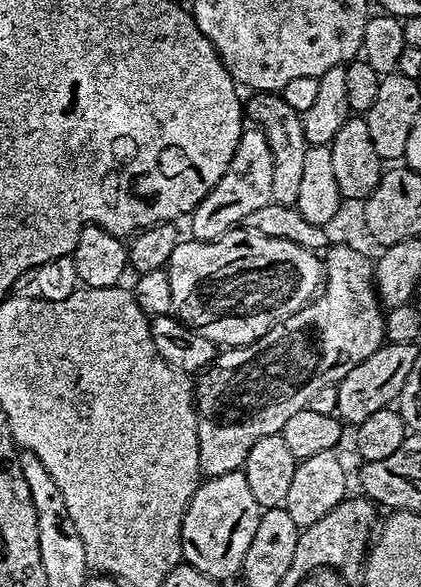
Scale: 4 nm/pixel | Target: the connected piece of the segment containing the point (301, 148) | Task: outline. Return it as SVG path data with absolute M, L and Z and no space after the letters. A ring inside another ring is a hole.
M254 93L244 103L244 111L249 122L260 128L268 137L273 151L274 168L272 169L272 200L283 203L285 207L295 206L300 193L300 181L304 174L304 157L308 146L304 137L304 125L299 108L294 108L288 100L278 93Z

